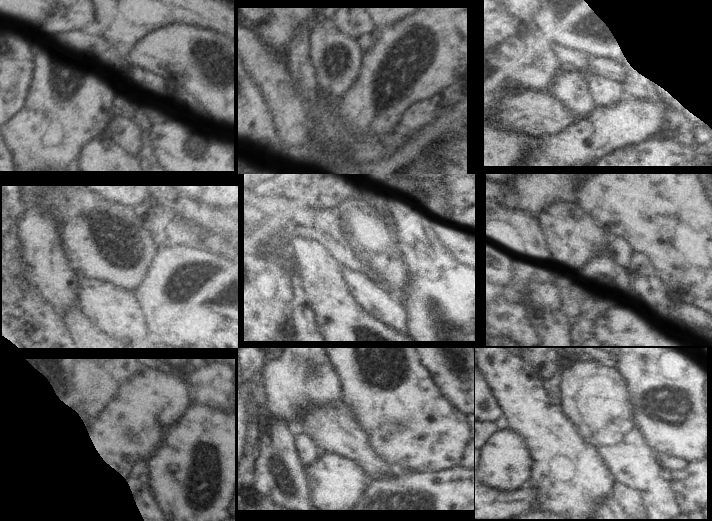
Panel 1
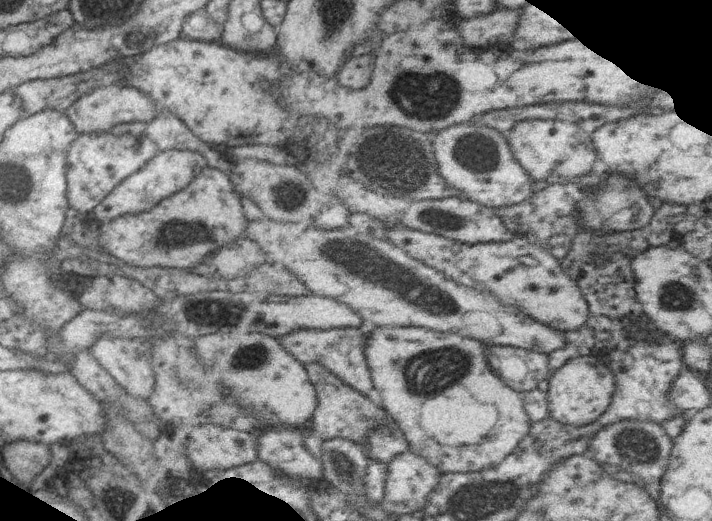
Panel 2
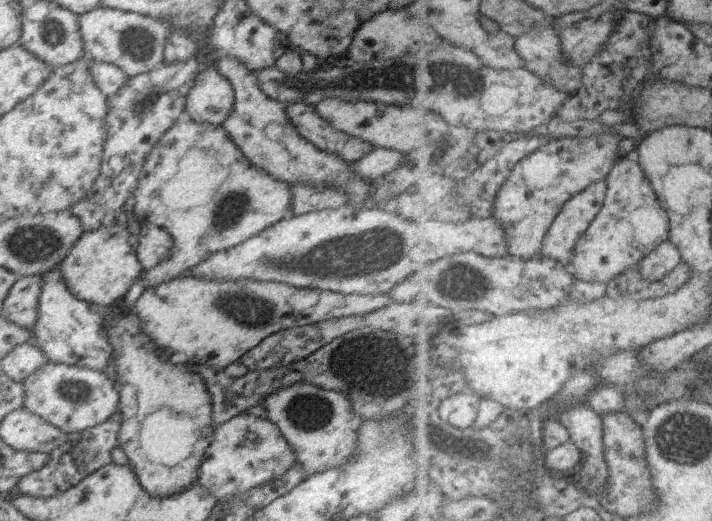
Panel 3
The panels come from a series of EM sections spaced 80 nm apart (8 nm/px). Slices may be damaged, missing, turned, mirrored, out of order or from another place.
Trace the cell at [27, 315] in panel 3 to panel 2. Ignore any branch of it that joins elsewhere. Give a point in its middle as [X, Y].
[689, 392]

